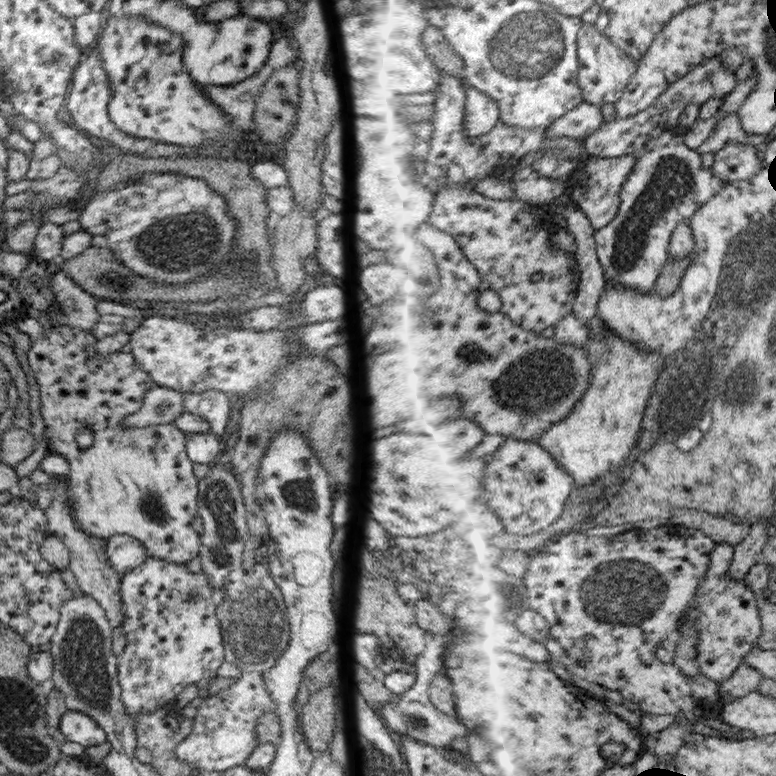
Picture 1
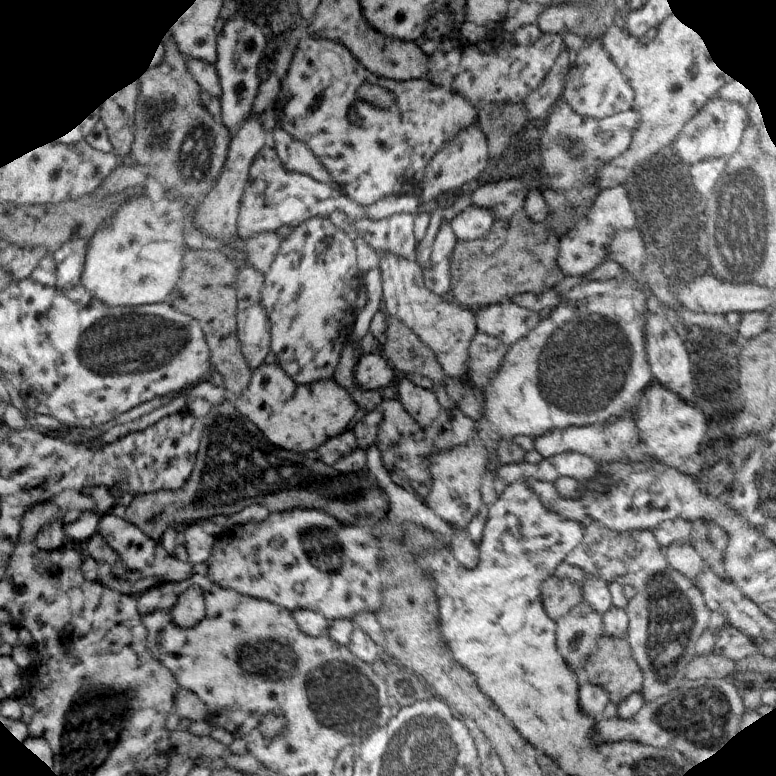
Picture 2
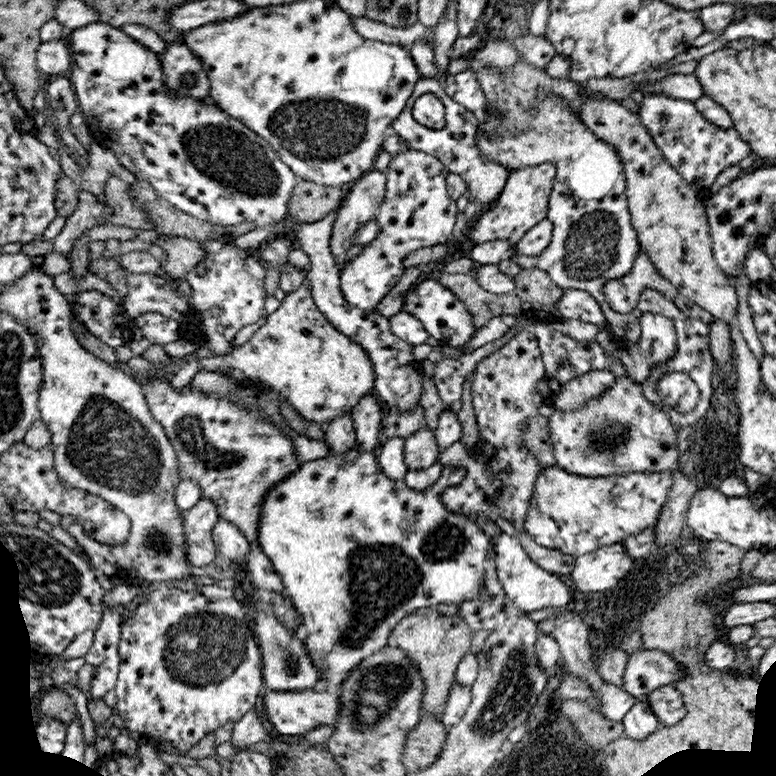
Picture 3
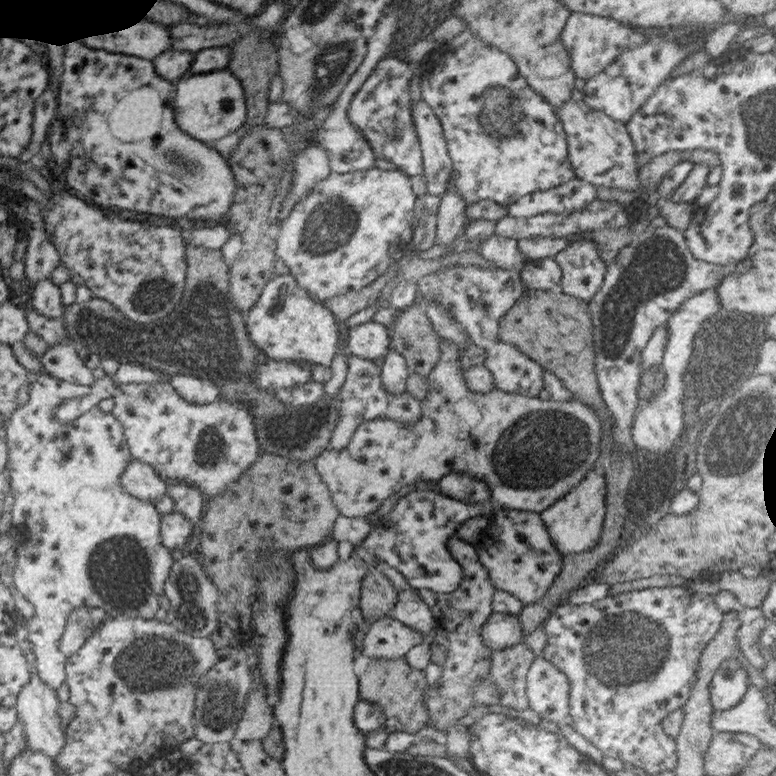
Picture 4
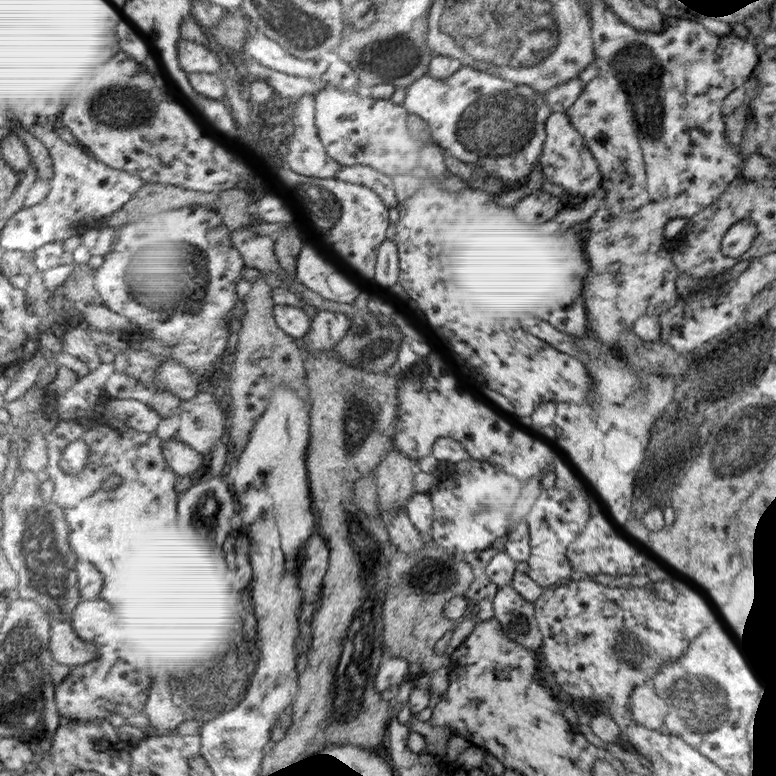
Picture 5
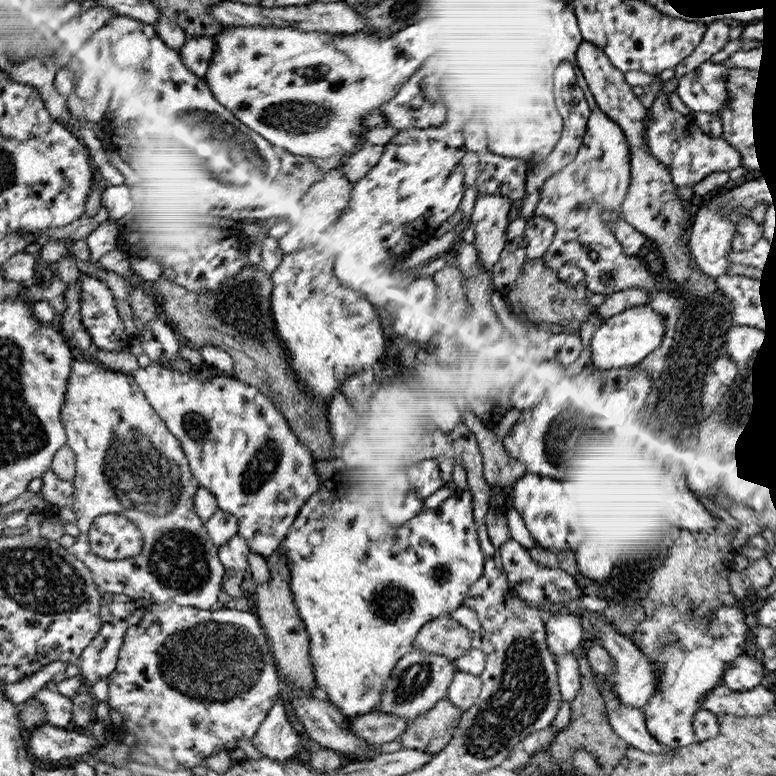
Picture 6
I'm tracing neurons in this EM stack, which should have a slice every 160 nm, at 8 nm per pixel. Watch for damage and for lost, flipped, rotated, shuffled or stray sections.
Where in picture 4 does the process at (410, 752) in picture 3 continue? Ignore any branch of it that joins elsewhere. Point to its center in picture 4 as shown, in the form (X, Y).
(391, 684)

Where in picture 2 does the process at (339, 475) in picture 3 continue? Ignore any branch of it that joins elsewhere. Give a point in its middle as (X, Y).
(494, 624)

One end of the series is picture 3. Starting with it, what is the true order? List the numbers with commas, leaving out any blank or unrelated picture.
3, 6, 2, 4, 1, 5

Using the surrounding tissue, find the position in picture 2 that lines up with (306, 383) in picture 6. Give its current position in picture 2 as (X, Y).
(320, 482)

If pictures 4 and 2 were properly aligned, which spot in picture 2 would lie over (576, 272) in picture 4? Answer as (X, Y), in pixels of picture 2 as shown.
(497, 197)

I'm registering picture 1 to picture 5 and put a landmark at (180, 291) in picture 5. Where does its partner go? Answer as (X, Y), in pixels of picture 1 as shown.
(197, 267)

